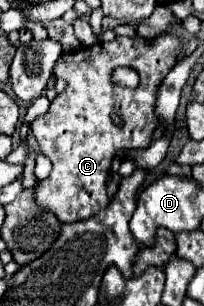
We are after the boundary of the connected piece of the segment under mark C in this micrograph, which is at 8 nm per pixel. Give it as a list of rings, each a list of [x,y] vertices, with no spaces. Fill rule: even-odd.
[[[163,34],[151,42],[147,42],[145,38],[117,36],[111,42],[97,42],[89,48],[61,54],[53,72],[55,78],[63,78],[67,82],[67,88],[55,96],[49,112],[43,118],[31,122],[31,130],[39,142],[39,150],[53,162],[49,178],[45,178],[35,186],[35,198],[39,206],[53,212],[61,222],[87,220],[109,206],[107,178],[111,174],[111,162],[121,148],[147,148],[151,144],[151,134],[157,128],[157,118],[153,116],[155,92],[163,82],[163,78],[167,76],[167,72],[175,66],[183,46],[185,46],[183,40],[173,34]],[[117,66],[133,68],[141,78],[139,86],[133,90],[113,86],[109,82],[109,72]],[[113,116],[119,116],[121,124],[115,124]]]

